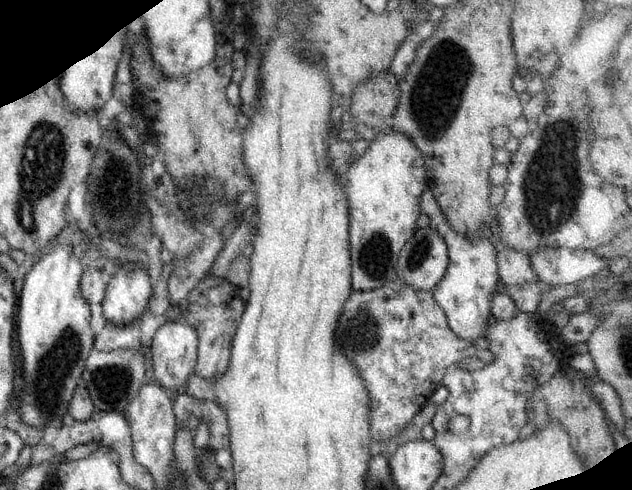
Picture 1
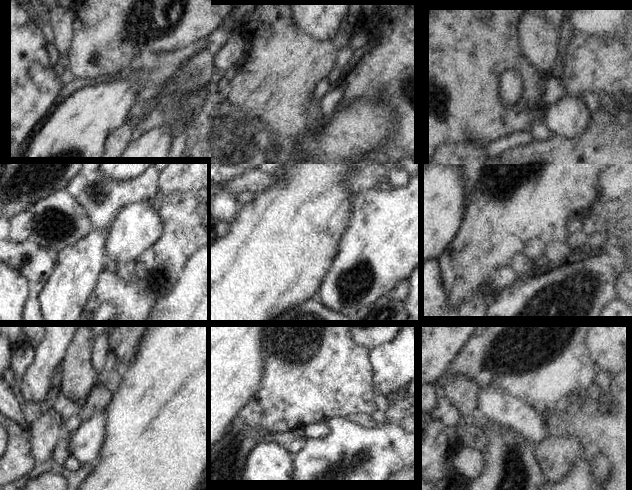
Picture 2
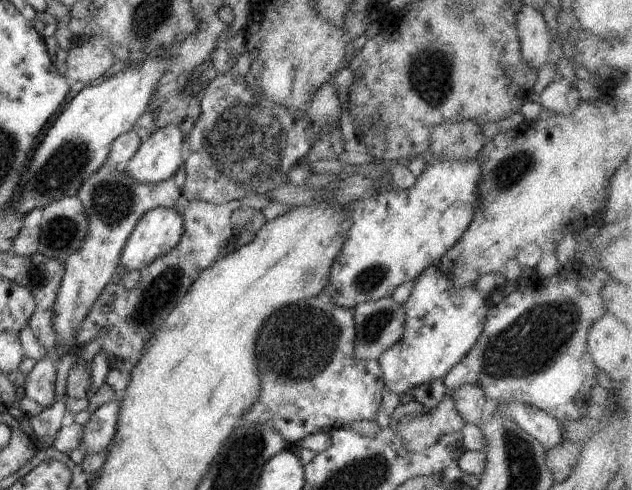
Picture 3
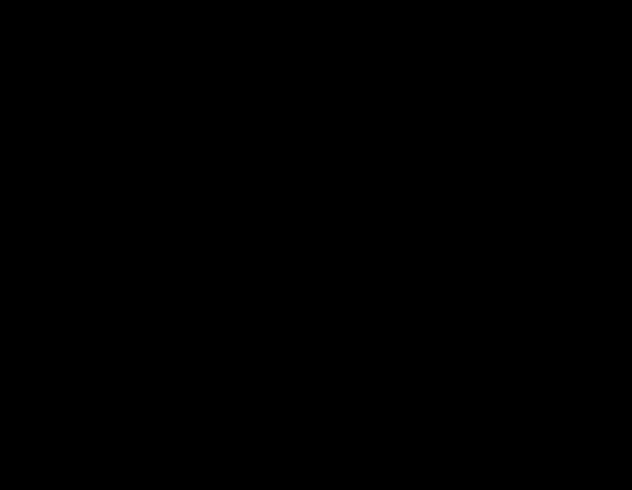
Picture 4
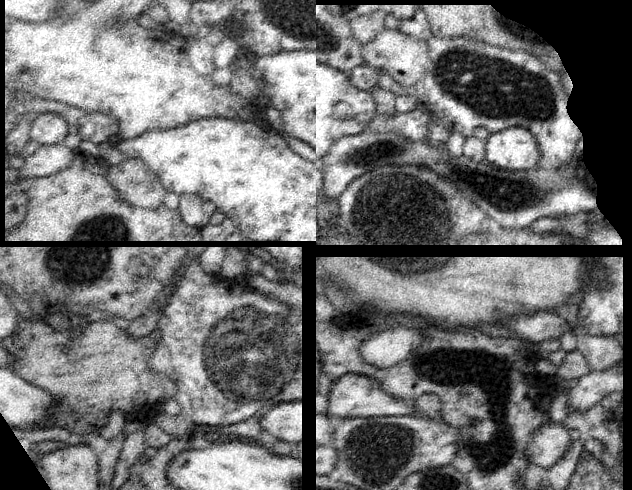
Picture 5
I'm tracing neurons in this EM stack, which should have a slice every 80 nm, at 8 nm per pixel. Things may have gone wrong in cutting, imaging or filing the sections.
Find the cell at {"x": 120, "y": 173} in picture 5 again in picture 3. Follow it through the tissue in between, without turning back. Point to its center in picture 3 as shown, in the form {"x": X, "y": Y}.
{"x": 463, "y": 140}

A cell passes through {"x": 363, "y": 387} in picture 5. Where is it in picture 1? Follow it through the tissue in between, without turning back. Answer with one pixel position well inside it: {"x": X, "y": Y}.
{"x": 174, "y": 346}

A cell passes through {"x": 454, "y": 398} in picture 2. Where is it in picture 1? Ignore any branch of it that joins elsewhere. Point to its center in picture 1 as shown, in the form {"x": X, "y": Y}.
{"x": 458, "y": 90}

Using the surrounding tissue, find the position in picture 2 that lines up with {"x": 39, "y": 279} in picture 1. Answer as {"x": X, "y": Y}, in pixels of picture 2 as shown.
{"x": 72, "y": 109}

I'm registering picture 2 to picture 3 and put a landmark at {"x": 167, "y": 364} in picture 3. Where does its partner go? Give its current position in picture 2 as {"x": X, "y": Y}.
{"x": 166, "y": 361}

